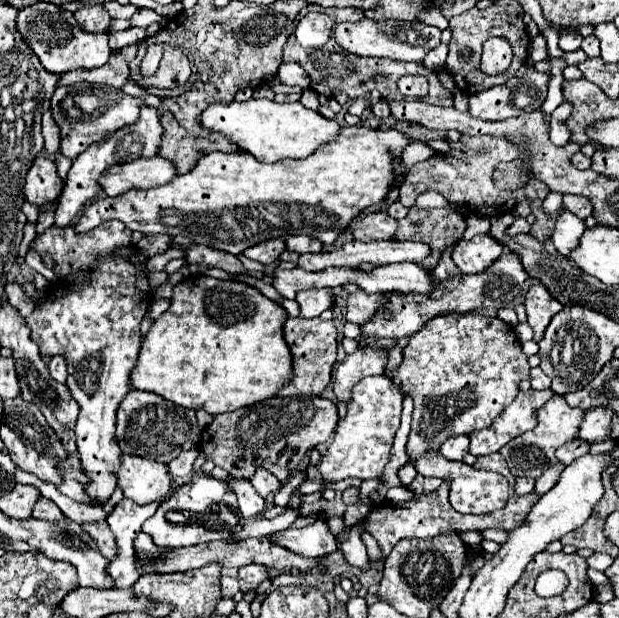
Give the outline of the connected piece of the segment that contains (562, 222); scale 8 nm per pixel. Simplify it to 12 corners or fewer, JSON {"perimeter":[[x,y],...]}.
{"perimeter":[[561,209],[551,241],[559,255],[569,257],[585,223]]}

